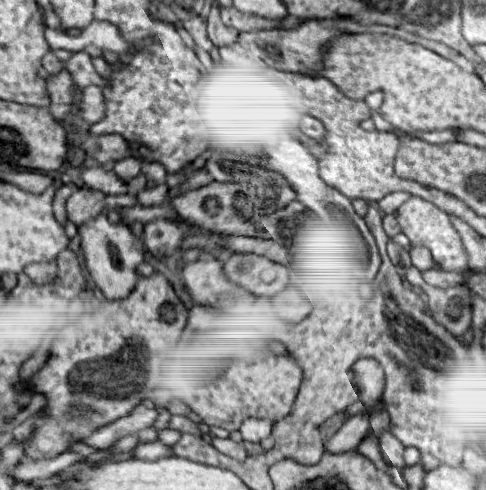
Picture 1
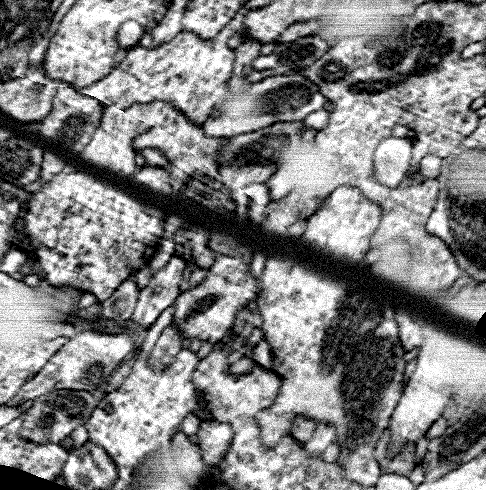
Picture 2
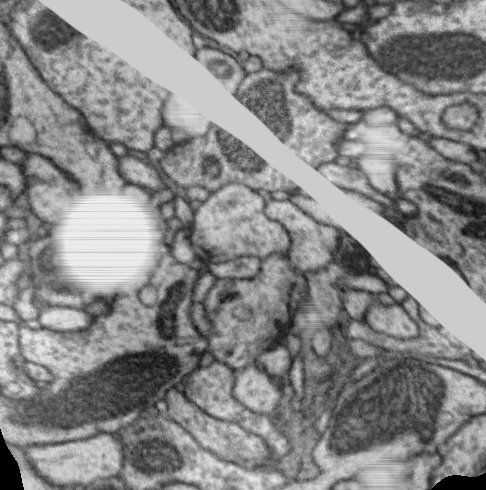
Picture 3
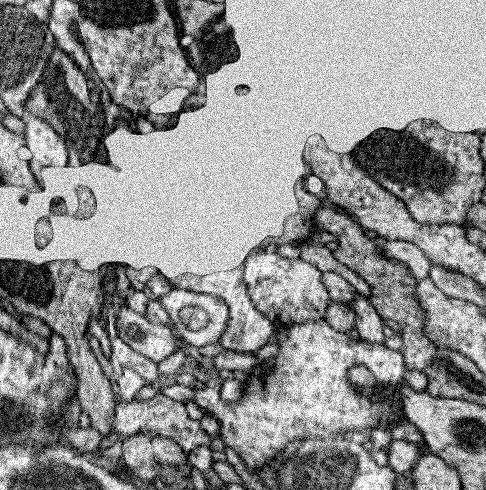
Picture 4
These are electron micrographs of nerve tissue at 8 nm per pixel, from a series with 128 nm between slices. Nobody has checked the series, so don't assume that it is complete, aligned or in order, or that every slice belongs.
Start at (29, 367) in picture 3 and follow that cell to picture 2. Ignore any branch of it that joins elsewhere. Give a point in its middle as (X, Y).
(323, 435)

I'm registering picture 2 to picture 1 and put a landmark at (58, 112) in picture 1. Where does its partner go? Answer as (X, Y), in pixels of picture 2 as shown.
(82, 320)

